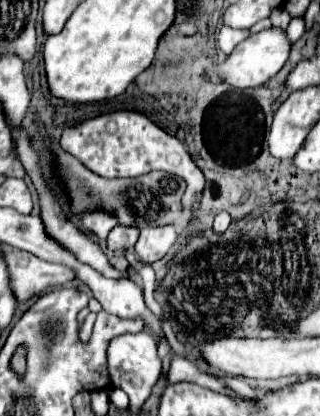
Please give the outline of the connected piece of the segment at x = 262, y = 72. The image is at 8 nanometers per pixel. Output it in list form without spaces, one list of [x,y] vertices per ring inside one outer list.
[[[273,27],[269,31],[251,35],[243,43],[239,43],[235,47],[235,51],[231,55],[227,55],[223,63],[217,65],[217,75],[219,75],[221,83],[227,83],[229,87],[235,87],[235,89],[259,87],[265,81],[269,81],[275,73],[281,71],[281,67],[285,65],[285,61],[289,57],[289,51],[291,51],[291,47],[289,47],[287,35],[283,31],[279,31],[277,27]]]

